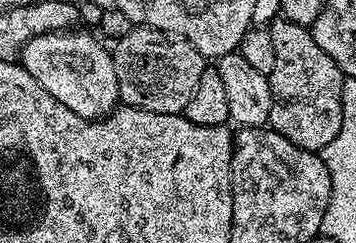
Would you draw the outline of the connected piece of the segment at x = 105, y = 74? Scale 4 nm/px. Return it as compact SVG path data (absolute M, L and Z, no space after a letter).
M71 28L36 36L22 49L20 65L64 108L72 108L76 116L101 120L119 105L118 81L113 53L90 34L82 28Z

